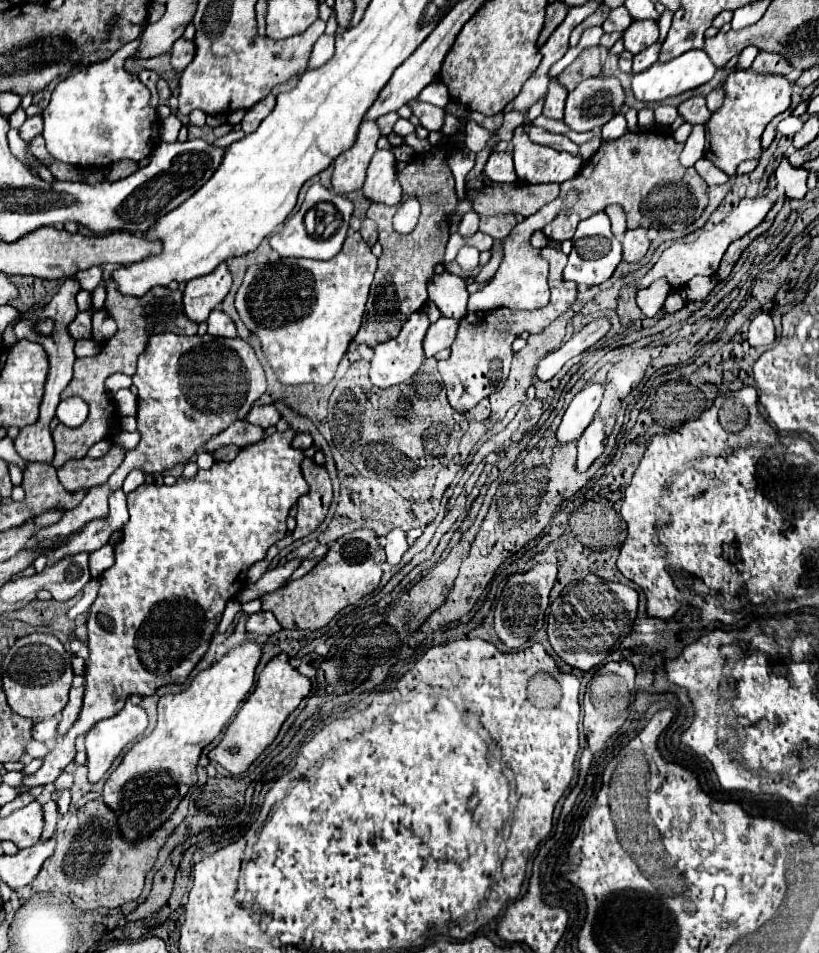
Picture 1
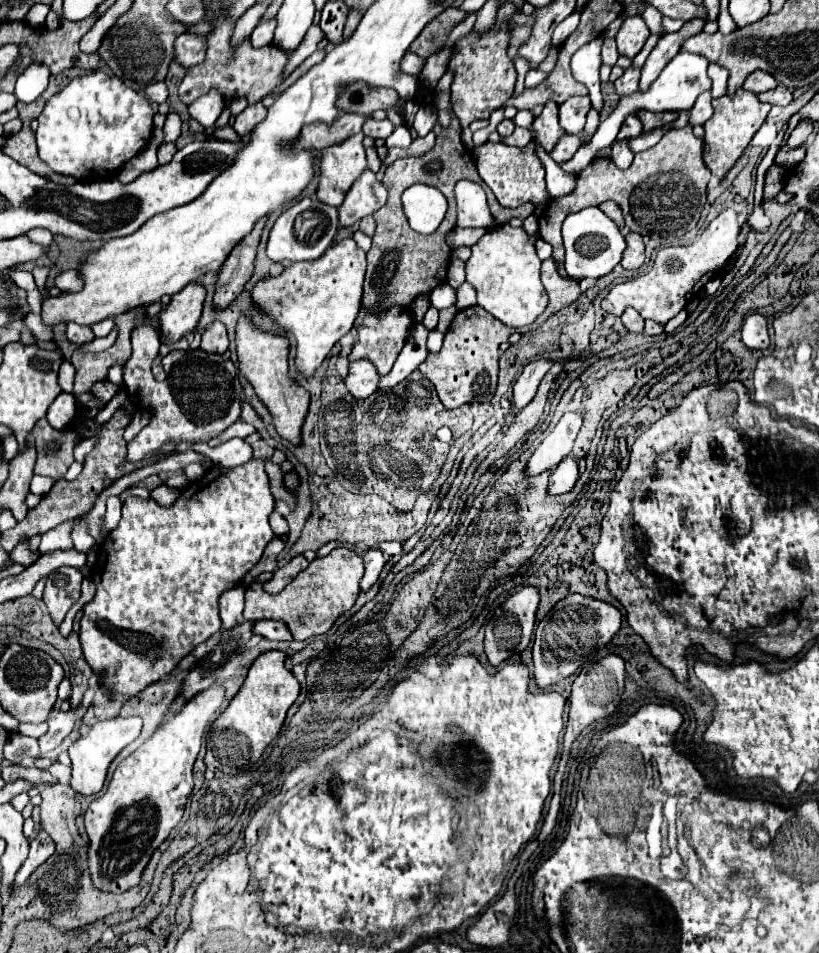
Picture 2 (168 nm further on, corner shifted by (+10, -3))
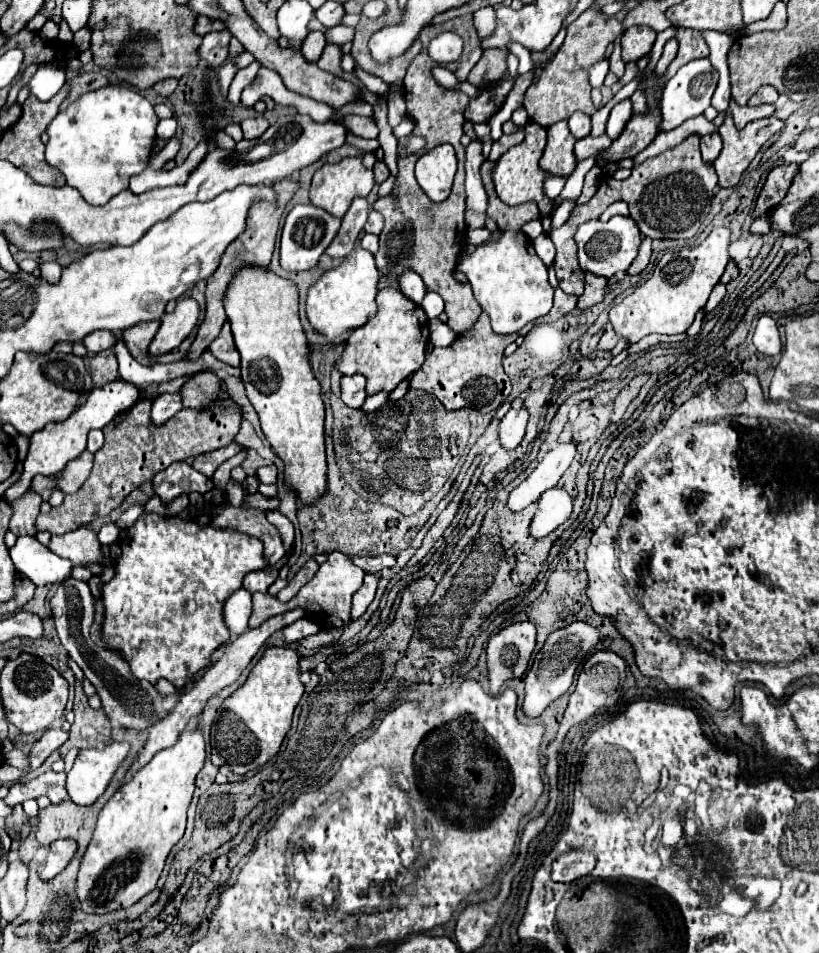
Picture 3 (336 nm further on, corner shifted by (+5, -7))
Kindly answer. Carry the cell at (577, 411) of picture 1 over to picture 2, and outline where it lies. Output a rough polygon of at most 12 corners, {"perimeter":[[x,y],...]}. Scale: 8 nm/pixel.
{"perimeter":[[565,412],[527,462],[527,476],[557,468],[571,452],[581,412]]}

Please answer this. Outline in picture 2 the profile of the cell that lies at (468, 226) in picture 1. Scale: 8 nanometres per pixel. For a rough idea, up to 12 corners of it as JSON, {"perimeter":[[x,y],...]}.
{"perimeter":[[469,180],[455,186],[457,226],[493,224],[485,192]]}

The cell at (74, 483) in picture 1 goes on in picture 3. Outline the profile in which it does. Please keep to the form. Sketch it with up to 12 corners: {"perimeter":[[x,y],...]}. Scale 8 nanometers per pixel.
{"perimeter":[[230,398],[152,424],[142,400],[104,426],[94,468],[38,530],[108,516],[172,462],[230,444]]}

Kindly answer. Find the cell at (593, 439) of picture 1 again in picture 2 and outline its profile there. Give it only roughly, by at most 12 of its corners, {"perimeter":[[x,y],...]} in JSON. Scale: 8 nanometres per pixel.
{"perimeter":[[569,454],[549,478],[549,494],[569,492],[579,464]]}

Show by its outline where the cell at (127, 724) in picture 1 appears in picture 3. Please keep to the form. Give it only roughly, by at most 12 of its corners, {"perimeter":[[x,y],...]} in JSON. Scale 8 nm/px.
{"perimeter":[[128,742],[80,750],[68,798],[94,804],[126,758]]}

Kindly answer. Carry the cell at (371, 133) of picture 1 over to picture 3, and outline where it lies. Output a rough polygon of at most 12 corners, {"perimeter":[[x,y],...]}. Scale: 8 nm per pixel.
{"perimeter":[[360,158],[324,164],[310,204],[342,218],[368,196],[372,170]]}

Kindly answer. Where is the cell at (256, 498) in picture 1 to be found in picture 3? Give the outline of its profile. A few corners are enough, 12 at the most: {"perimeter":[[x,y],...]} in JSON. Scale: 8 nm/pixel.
{"perimeter":[[140,514],[104,640],[178,690],[228,644],[262,542]]}

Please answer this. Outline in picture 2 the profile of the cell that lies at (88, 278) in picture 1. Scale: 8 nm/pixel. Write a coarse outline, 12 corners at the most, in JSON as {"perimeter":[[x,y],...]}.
{"perimeter":[[77,270],[61,272],[55,286],[61,292],[79,292],[83,276]]}

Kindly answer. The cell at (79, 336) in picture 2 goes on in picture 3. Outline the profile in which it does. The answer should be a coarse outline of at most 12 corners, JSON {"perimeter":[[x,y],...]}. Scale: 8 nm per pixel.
{"perimeter":[[96,330],[84,338],[92,354],[112,348],[118,342],[114,332]]}

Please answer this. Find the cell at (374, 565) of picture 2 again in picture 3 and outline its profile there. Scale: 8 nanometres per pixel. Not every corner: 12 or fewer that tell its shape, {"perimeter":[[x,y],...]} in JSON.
{"perimeter":[[366,574],[352,598],[352,616],[358,620],[376,596],[378,578]]}

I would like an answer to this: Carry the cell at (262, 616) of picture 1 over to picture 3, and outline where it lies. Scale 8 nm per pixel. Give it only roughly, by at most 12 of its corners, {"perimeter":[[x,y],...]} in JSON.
{"perimeter":[[302,618],[286,626],[284,640],[296,642],[310,634],[318,634],[320,626]]}

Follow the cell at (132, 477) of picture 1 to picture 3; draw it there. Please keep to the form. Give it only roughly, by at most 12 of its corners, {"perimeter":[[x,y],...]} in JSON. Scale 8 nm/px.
{"perimeter":[[104,524],[98,532],[102,546],[114,544],[118,538],[116,524]]}

